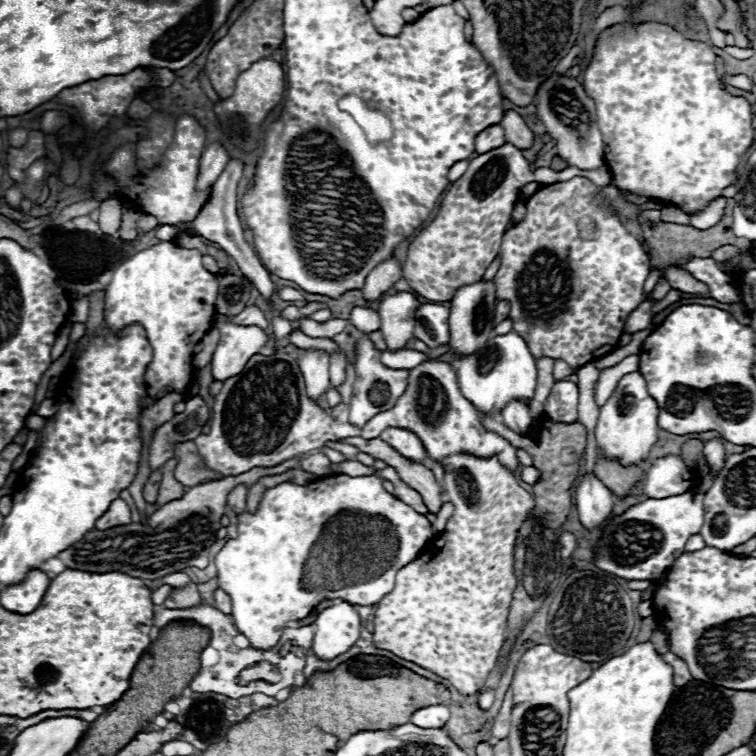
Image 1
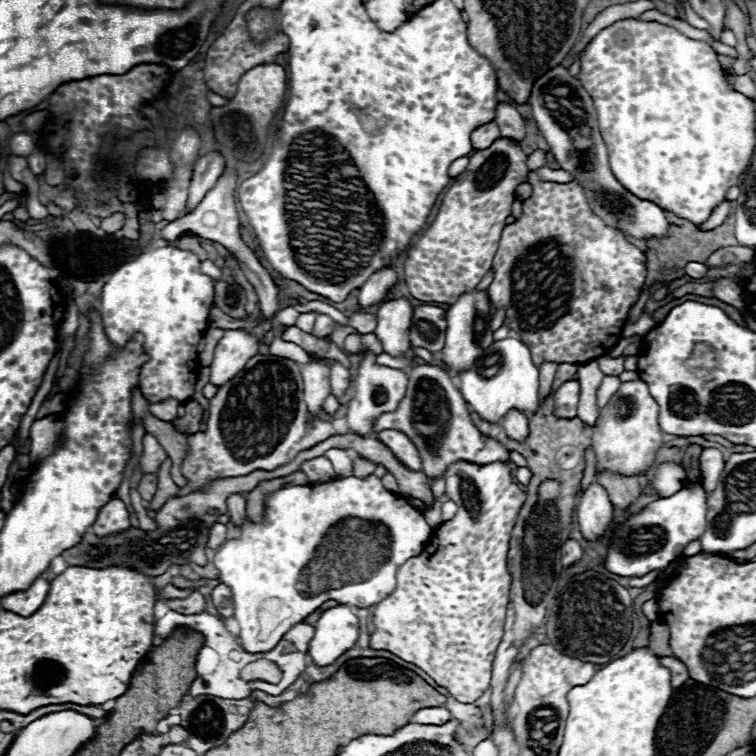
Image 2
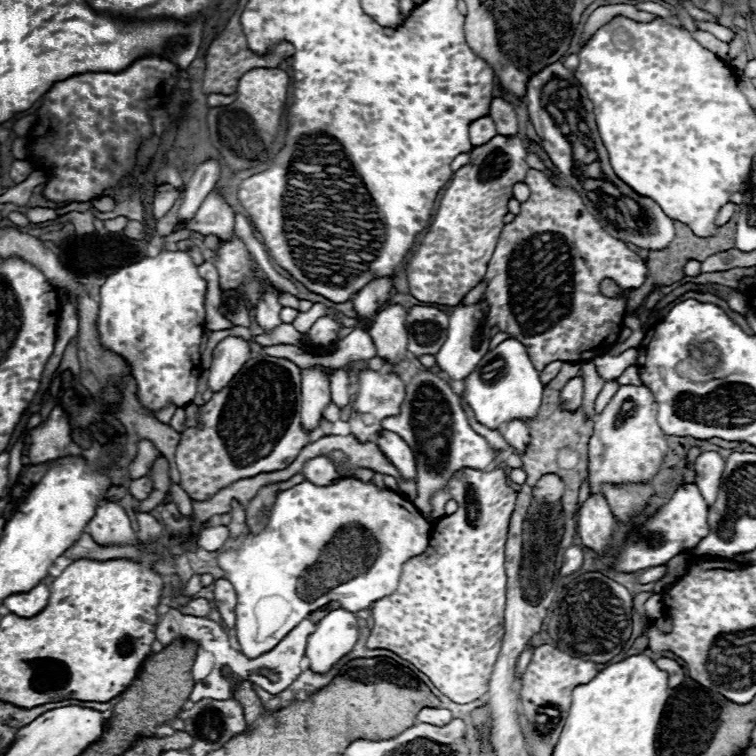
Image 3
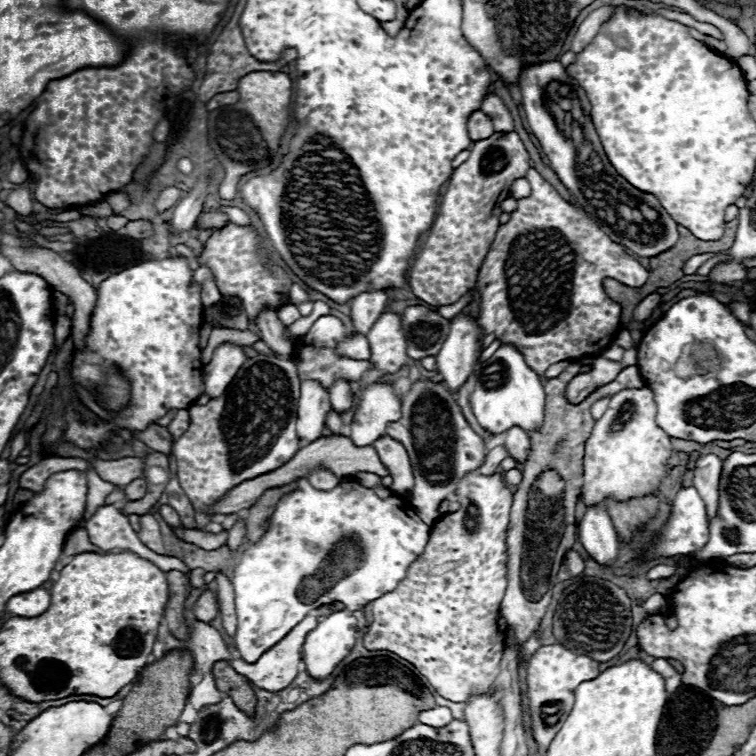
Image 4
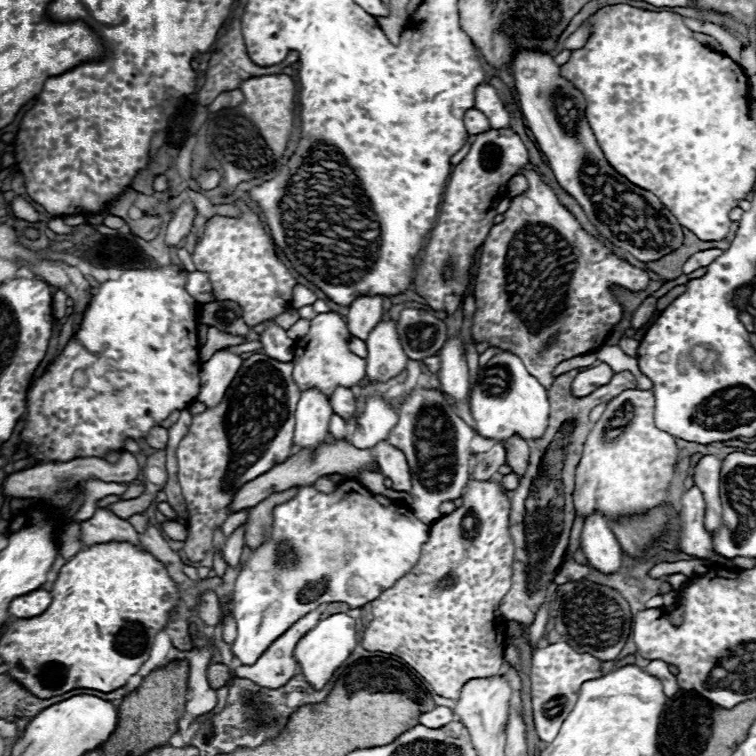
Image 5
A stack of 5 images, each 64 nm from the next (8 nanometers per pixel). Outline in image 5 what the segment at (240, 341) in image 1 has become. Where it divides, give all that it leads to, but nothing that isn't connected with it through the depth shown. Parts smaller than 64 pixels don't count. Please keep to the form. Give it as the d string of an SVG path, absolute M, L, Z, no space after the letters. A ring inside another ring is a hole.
M226 348L218 350L208 362L204 362L200 370L202 386L198 400L204 402L206 406L216 406L224 398L226 388L234 380L234 374L242 366L242 362L244 360L240 358L240 354L228 352Z

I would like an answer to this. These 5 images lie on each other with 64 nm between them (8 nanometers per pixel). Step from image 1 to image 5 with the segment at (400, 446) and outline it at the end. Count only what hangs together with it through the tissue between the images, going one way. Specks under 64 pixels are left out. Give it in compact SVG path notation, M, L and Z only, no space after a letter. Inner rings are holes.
M382 440L374 446L376 462L386 478L392 480L392 488L396 492L410 492L412 490L412 476L406 456L394 448L388 440Z

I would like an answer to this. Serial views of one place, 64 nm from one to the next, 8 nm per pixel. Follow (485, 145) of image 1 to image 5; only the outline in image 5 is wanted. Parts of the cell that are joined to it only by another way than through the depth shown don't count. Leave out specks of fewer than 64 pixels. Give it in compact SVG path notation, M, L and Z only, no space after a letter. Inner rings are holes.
M472 108L472 110L468 110L464 114L464 124L466 124L466 130L468 130L470 136L482 134L482 132L486 132L490 128L488 118L480 110L476 110L476 108Z

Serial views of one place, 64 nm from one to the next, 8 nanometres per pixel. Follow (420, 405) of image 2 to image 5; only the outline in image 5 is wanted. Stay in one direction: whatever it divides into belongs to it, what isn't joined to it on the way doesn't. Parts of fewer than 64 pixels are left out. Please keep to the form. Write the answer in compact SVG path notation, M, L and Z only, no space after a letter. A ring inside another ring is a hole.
M418 388L414 390L398 410L398 424L390 430L388 442L394 442L410 462L412 474L412 510L418 520L428 526L438 520L440 504L460 498L470 472L470 460L474 450L470 446L476 432L456 414L456 406L446 398L442 390Z

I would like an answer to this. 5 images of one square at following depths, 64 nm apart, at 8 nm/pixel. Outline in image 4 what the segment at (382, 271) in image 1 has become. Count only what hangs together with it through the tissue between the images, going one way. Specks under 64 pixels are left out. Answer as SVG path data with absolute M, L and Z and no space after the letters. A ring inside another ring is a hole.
M372 290L362 292L356 298L350 300L350 320L354 324L354 330L366 334L370 326L378 320L378 316L384 312L388 302L386 290Z

